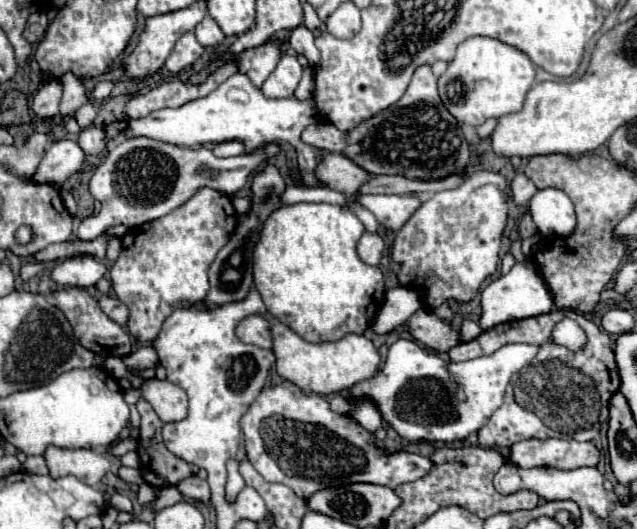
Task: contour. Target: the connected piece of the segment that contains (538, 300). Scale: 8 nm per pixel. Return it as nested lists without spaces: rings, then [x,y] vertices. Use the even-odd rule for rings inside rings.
[[[518,262],[514,264],[514,268],[506,274],[500,276],[496,280],[492,280],[484,290],[482,290],[482,314],[480,314],[480,328],[482,330],[490,330],[498,324],[504,322],[512,322],[512,320],[522,320],[522,318],[532,318],[538,314],[546,314],[552,310],[552,294],[546,286],[546,282],[542,282],[536,266],[532,262]]]

